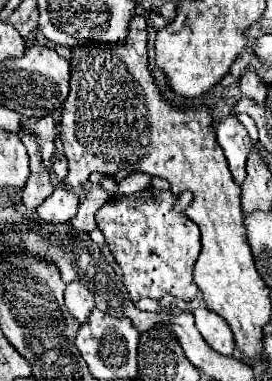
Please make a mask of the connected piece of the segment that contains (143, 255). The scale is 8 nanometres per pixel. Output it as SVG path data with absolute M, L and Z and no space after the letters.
M143 189L131 197L111 197L97 211L97 227L103 231L105 241L123 271L123 283L133 301L143 297L161 299L167 293L183 301L193 301L197 297L199 289L193 283L193 265L201 251L201 239L197 225L183 213L192 199L190 191L177 198L171 191Z

